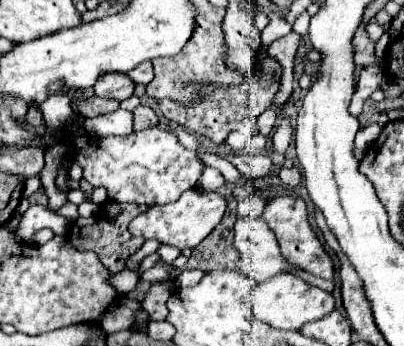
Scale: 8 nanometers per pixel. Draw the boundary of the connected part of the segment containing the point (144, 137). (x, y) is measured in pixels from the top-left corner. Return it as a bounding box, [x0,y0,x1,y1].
[72,126,202,204]

